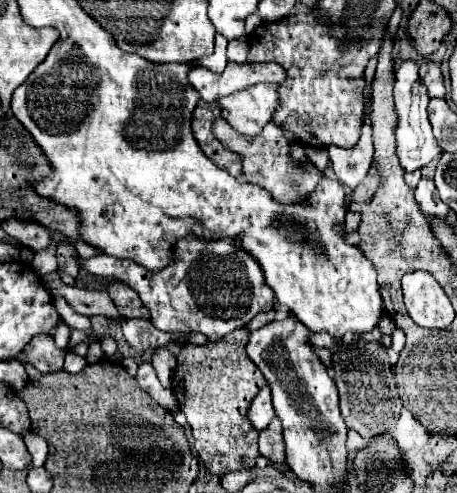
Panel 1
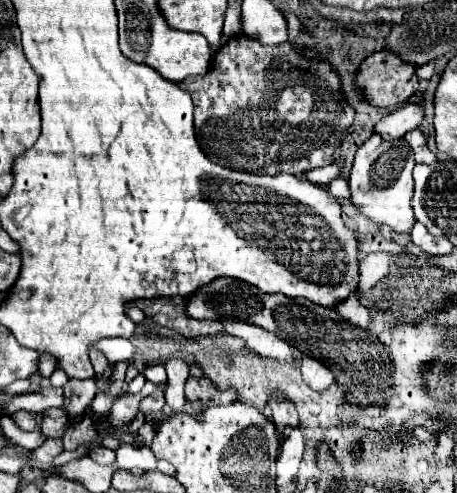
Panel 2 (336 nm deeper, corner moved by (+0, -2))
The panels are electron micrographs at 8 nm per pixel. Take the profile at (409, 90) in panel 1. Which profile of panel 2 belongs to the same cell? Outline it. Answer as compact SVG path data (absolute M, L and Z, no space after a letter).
M372 134L356 152L354 166L350 172L352 204L358 206L362 214L372 218L380 226L388 226L394 232L410 232L414 226L414 212L410 208L410 196L414 194L414 154L402 140L384 144L382 136Z

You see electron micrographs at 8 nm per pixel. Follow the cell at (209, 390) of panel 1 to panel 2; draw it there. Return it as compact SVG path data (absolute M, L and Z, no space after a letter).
M190 376L188 378L188 382L186 382L186 400L198 412L202 412L206 406L222 406L222 404L236 404L236 402L240 402L238 394L234 394L234 390L230 390L230 388L218 392L218 388L214 388L214 382L208 376Z

